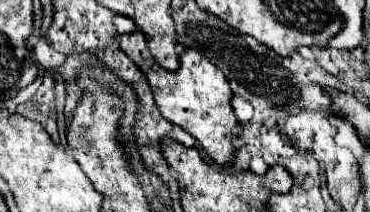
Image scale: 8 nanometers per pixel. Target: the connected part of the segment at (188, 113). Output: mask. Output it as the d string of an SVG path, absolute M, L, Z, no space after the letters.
M137 30L133 34L121 34L117 40L121 50L145 72L153 88L159 112L169 122L191 132L217 164L231 166L237 150L233 140L237 138L235 128L239 126L239 120L231 106L231 98L233 98L231 86L227 84L227 76L221 72L221 68L215 68L215 64L207 62L207 58L199 50L187 50L179 58L181 62L179 70L167 72L165 68L155 64L155 58L147 48L147 36L143 36L143 32Z

